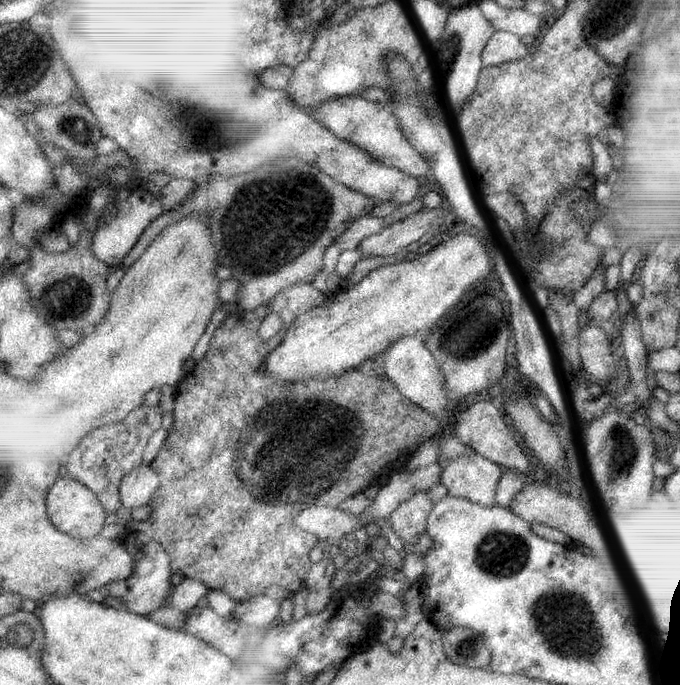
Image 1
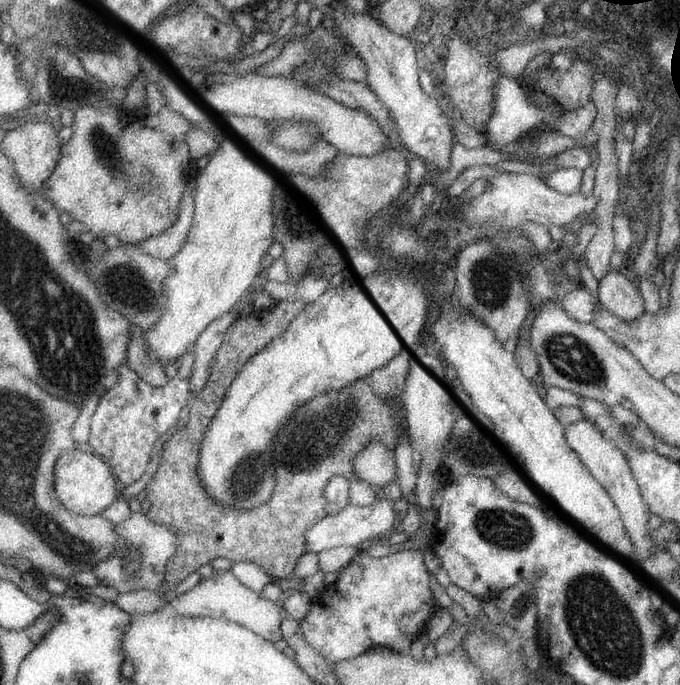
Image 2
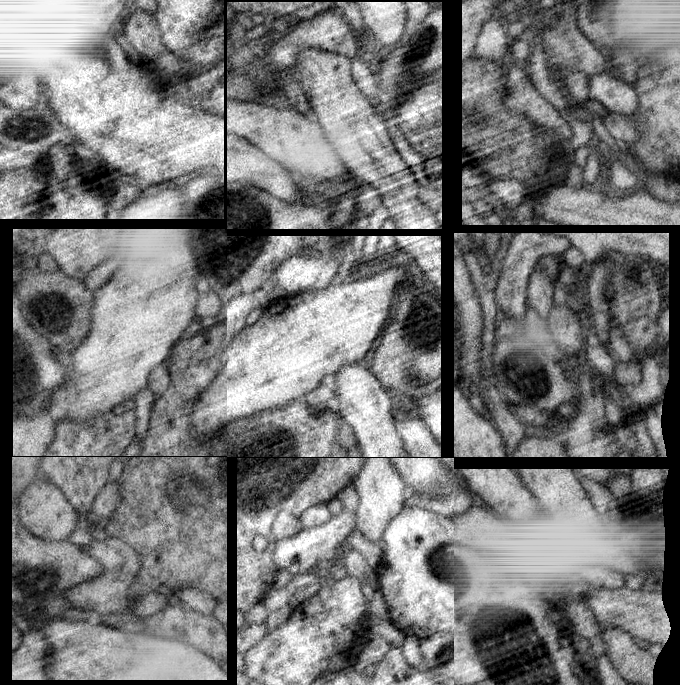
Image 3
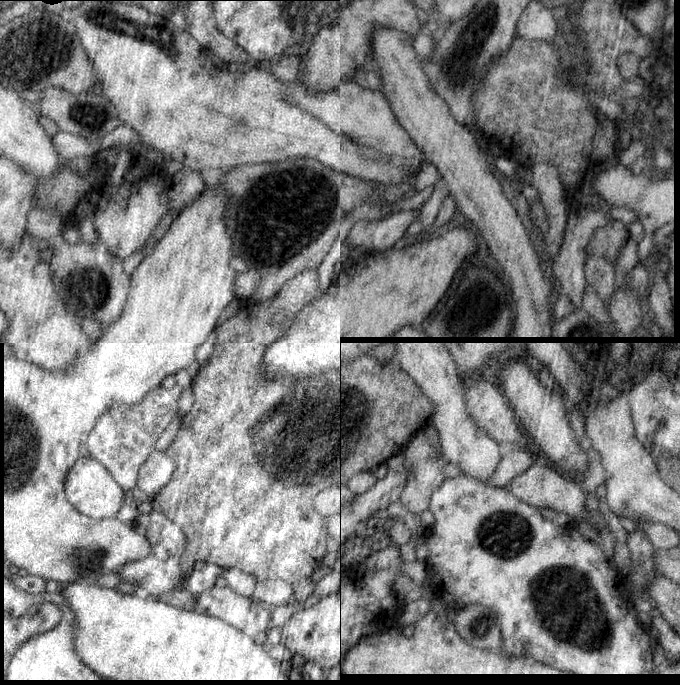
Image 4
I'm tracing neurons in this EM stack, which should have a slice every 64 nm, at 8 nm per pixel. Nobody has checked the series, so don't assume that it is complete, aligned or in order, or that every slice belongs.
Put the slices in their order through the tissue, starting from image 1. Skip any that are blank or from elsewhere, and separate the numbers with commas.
1, 4, 3, 2

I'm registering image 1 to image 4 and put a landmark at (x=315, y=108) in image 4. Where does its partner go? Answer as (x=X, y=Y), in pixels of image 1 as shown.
(x=310, y=114)

